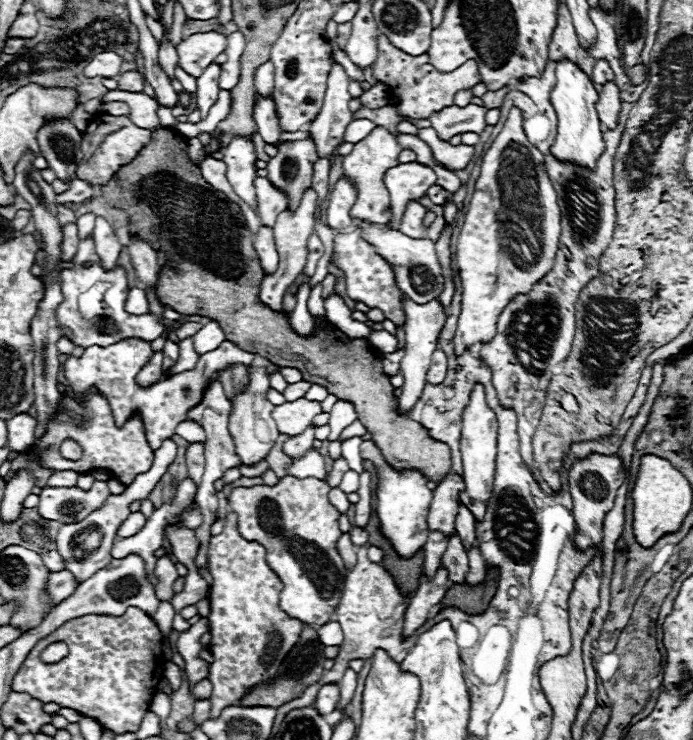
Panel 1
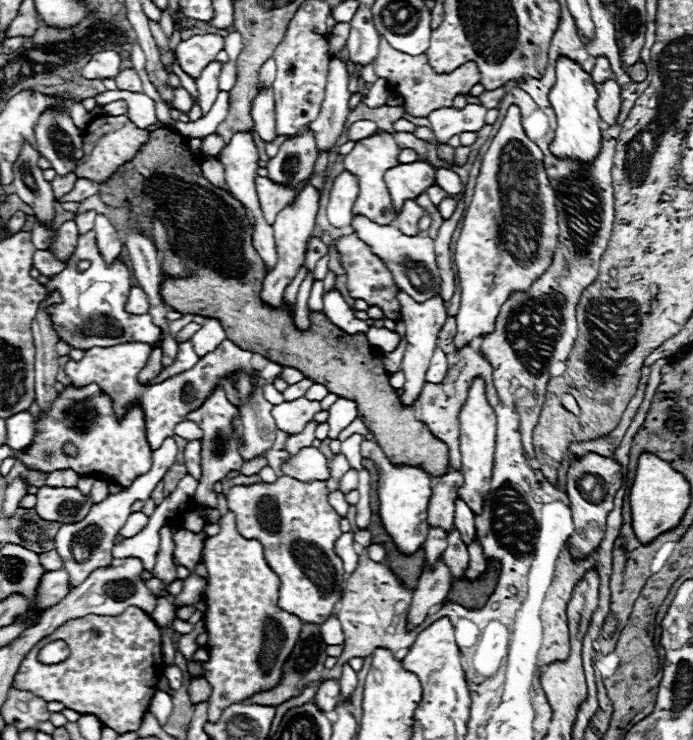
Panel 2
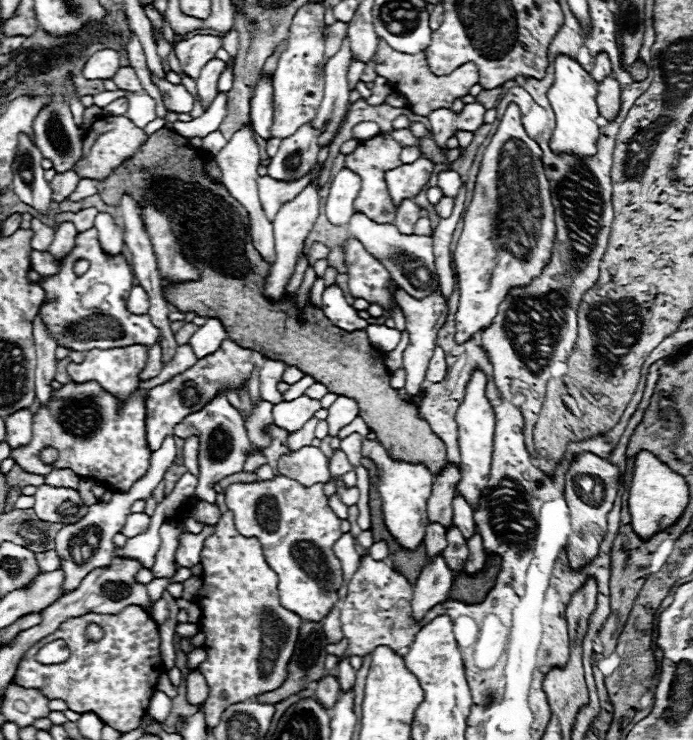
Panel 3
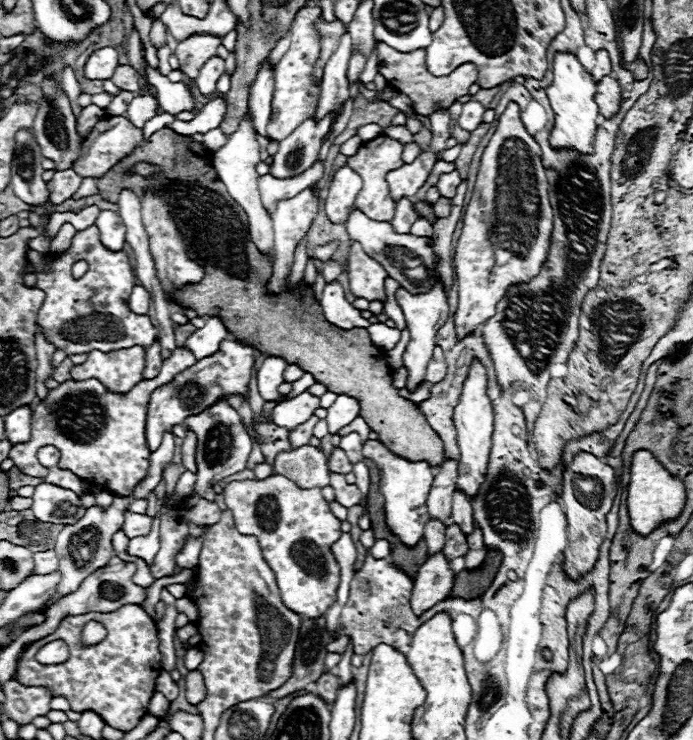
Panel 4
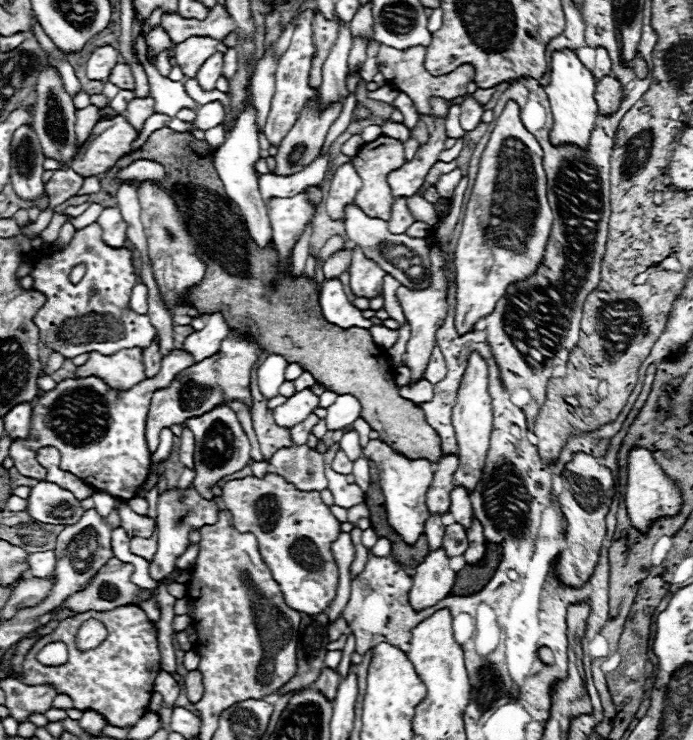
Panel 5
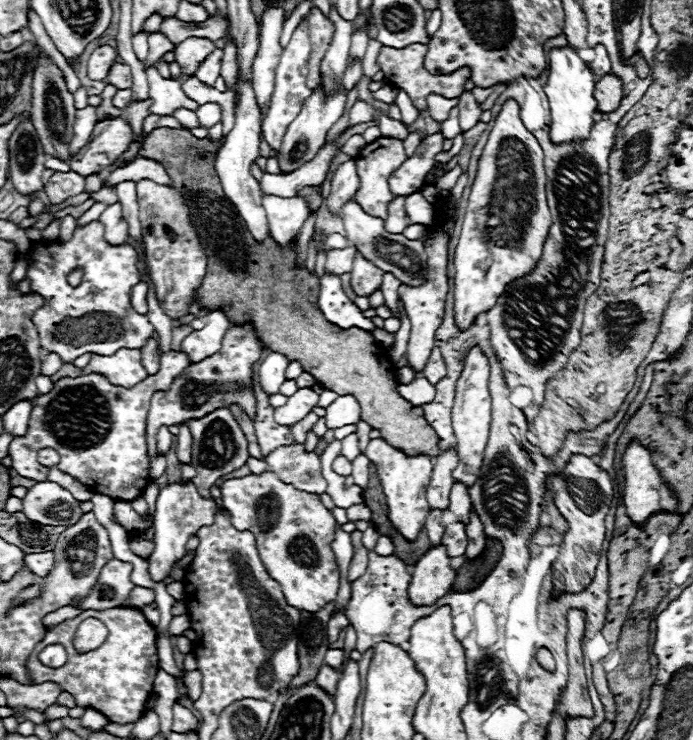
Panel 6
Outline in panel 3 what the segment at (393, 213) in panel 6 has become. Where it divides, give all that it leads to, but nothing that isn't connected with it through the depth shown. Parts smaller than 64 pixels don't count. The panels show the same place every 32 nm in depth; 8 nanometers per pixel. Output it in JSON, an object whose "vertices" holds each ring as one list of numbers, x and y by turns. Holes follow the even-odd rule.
{"vertices":[[402,200,400,206,396,208,396,218,394,218,394,226,398,228,398,232,404,234,412,234,412,228,416,224,416,220,422,216,422,210,412,202,412,200]]}

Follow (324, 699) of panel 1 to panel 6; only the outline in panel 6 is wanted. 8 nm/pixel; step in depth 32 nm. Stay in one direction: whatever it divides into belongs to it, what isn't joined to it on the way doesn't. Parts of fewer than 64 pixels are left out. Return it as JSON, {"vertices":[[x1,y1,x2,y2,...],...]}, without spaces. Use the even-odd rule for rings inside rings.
{"vertices":[[322,664,322,666,320,666,320,672,318,672,318,676,316,676,314,682,316,682,320,688,324,688,330,696,334,696,334,694,336,694,336,686,338,686,338,678,340,678,338,668,332,668,332,666,328,666,328,664]]}

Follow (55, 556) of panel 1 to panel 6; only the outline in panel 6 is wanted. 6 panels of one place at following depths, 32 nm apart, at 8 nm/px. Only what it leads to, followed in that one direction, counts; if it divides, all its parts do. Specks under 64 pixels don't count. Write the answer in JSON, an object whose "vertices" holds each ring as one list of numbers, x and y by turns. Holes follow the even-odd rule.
{"vertices":[[44,552,44,554,26,554,24,564,30,568,32,574,36,576,46,576,54,568,54,552]]}

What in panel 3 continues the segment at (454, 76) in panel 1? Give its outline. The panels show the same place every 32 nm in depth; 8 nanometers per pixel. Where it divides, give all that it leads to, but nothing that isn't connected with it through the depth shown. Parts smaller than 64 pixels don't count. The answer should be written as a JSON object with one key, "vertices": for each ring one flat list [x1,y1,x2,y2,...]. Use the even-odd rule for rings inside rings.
{"vertices":[[380,40,378,50,376,50,376,74,384,76,392,90,406,96,410,102,410,112,416,116,428,116,430,112,434,112,436,108,450,108,452,102,460,96,466,96,468,90,478,84,478,68,468,62,462,64,460,68,456,68,454,72,446,74,446,76,434,76,426,64,426,54,418,52,418,54,404,54,404,52,396,52,394,48,390,48,384,40]]}

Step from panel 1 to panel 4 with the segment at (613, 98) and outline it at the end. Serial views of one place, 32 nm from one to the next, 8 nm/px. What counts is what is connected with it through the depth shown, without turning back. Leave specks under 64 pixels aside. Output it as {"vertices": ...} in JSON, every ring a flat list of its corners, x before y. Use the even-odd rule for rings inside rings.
{"vertices":[[604,76,604,80,600,80,596,86,598,86,598,90,596,90,596,104,600,108,600,114,604,118,612,118,618,112,620,100,622,100,620,82,616,78]]}

